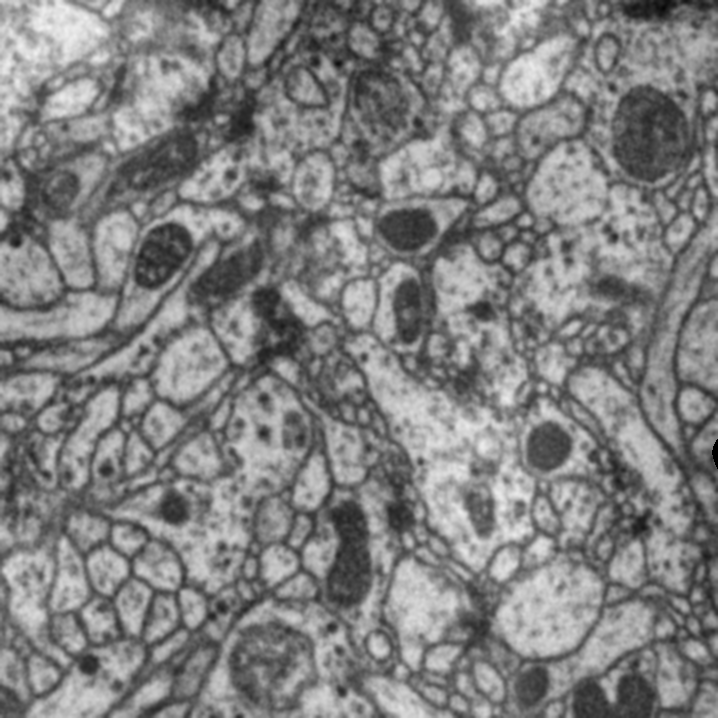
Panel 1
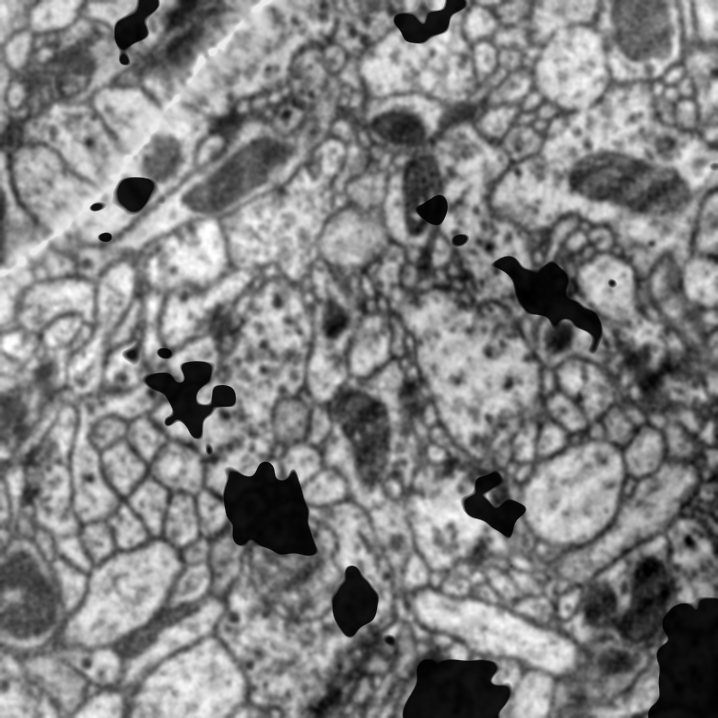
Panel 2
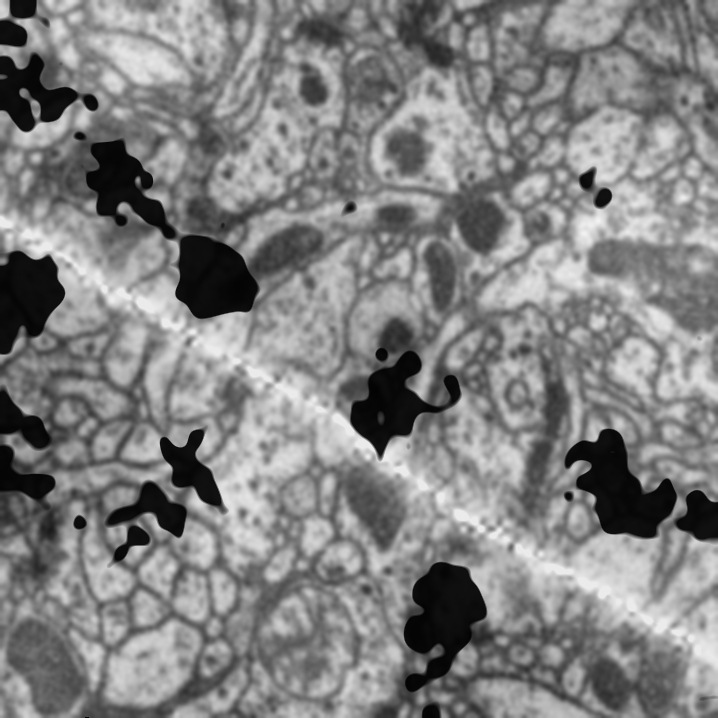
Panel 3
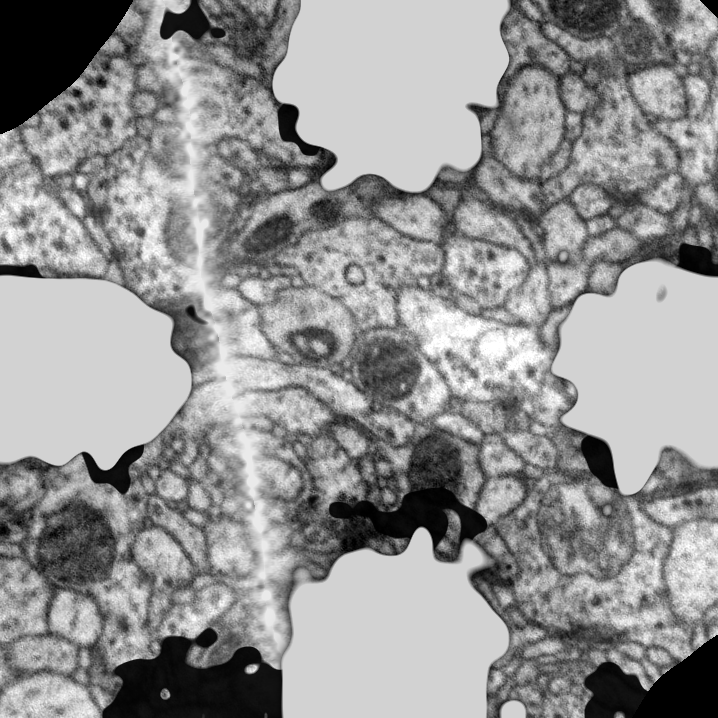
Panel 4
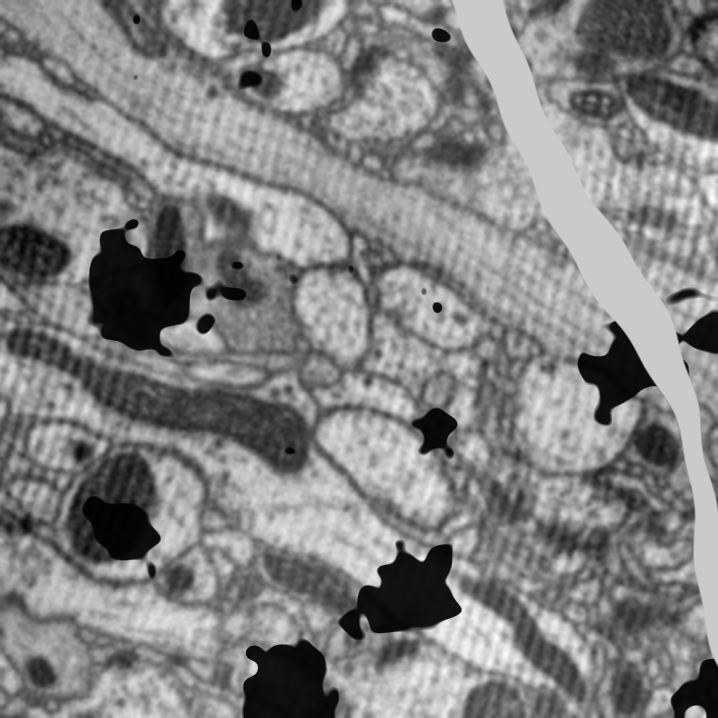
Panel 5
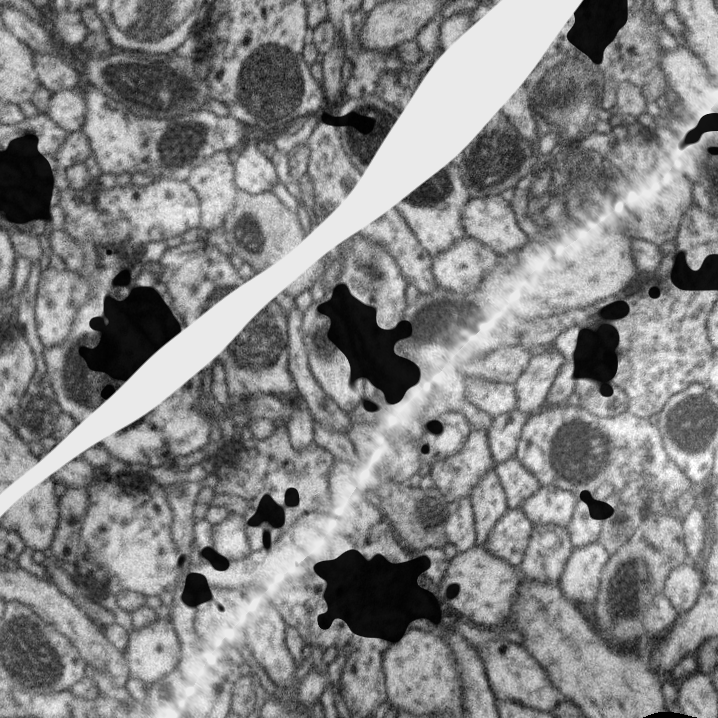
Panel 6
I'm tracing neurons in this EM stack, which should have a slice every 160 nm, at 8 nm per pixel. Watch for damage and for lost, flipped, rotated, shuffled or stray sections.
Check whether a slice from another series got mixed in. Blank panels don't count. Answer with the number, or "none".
5

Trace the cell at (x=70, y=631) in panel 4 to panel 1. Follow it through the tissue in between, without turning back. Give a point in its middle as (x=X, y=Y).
(x=694, y=406)

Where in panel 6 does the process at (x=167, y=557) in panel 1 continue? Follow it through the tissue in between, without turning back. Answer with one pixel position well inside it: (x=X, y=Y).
(x=457, y=477)

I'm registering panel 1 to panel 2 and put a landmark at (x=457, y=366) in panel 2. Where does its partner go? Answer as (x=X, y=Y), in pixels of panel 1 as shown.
(x=442, y=471)

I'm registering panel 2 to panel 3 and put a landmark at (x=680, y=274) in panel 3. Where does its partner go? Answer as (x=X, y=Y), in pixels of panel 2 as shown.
(x=656, y=194)

